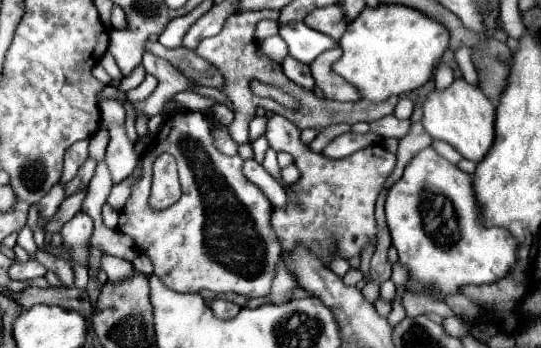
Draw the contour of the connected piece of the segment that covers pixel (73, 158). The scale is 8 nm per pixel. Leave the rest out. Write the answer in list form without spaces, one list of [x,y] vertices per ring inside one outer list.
[[[89,138],[79,140],[79,142],[75,142],[73,146],[67,148],[67,154],[65,154],[65,172],[63,172],[63,176],[61,176],[59,182],[67,184],[67,182],[77,174],[77,168],[79,168],[79,166],[85,162],[85,158],[87,158],[87,146],[89,146]]]

